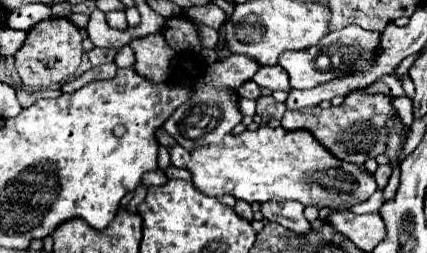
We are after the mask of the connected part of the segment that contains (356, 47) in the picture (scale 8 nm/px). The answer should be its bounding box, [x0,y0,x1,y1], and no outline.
[279,25,381,89]

